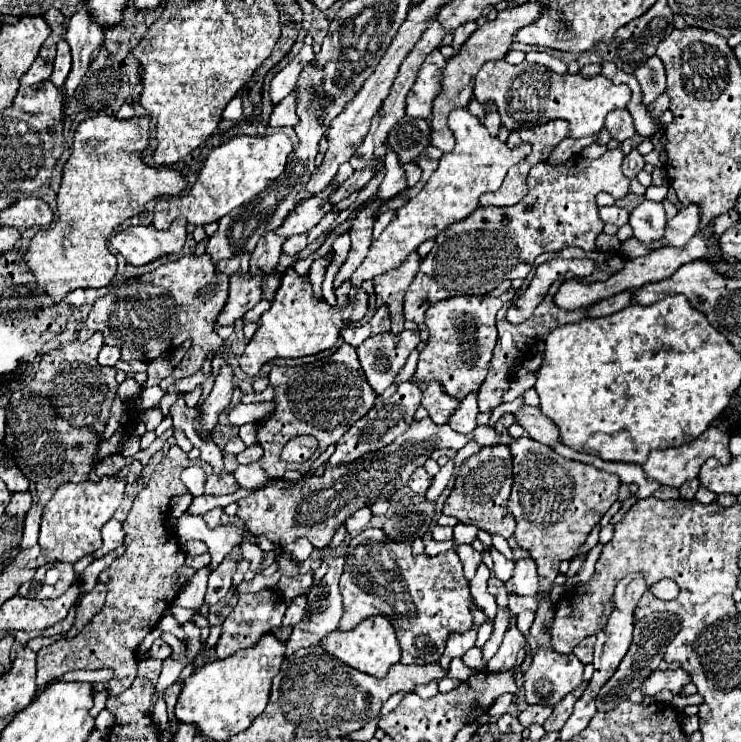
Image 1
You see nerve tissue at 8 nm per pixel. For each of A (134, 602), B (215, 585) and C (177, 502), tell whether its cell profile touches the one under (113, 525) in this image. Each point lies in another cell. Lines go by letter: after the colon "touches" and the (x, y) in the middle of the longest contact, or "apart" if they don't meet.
A: touches (123, 533)
B: apart
C: apart

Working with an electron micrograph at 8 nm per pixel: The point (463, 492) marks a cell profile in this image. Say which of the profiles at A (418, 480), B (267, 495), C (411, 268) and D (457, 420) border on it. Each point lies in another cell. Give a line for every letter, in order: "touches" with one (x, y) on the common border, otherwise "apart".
A: apart
B: touches (496, 444)
C: apart
D: apart

